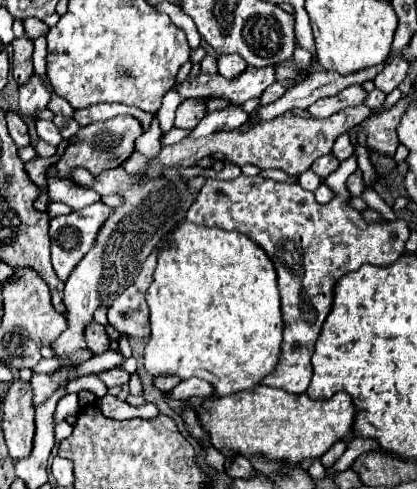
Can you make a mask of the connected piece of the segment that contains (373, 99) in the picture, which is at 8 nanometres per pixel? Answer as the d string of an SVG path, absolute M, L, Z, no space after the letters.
M376 88L376 90L372 90L372 92L368 94L368 98L366 98L366 102L364 102L364 104L366 104L368 108L372 108L372 110L374 110L374 108L380 108L380 106L384 104L384 100L386 100L386 94L384 94L382 90L378 90L378 88Z

